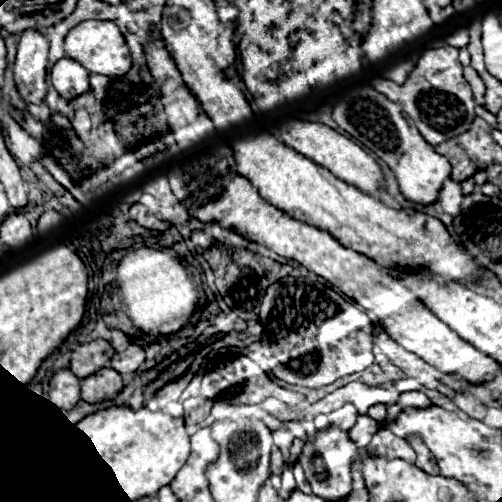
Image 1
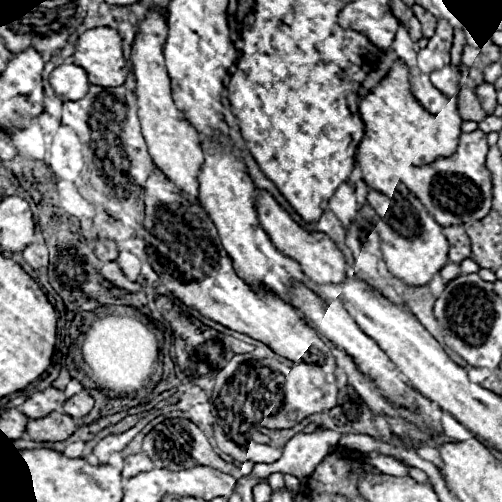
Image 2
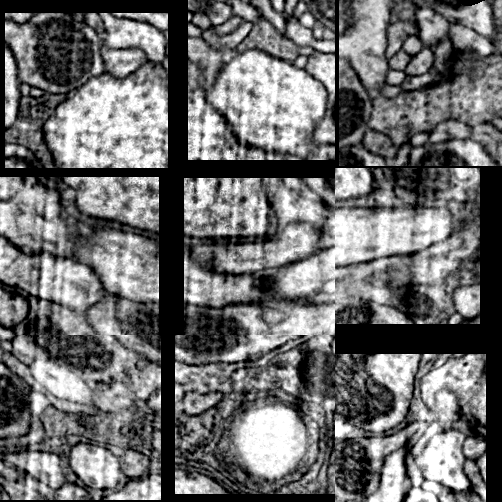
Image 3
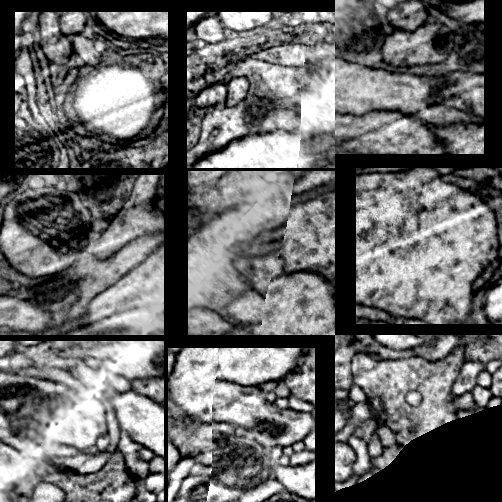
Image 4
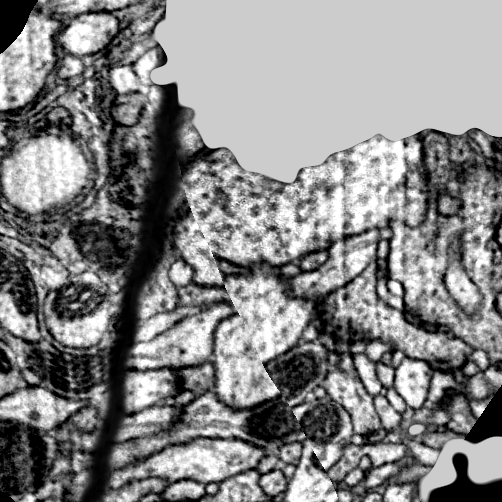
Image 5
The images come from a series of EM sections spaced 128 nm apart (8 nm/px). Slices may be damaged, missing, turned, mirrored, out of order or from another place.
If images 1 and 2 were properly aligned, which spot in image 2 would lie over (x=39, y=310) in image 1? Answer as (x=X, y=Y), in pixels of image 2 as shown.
(x=1, y=345)

